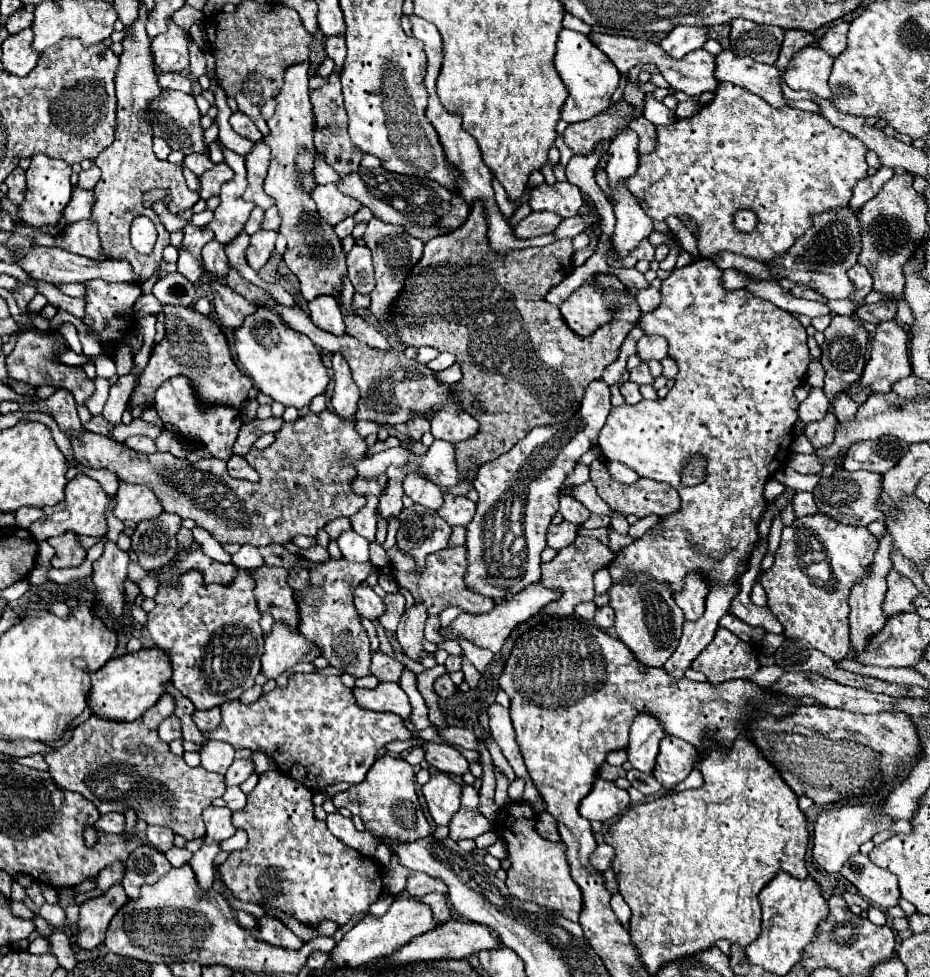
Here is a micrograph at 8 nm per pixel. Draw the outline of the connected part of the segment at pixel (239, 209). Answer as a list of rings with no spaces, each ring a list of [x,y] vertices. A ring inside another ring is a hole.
[[[224,148],[224,160],[232,166],[234,180],[222,186],[220,206],[214,210],[214,220],[208,226],[204,226],[214,232],[216,240],[222,246],[230,244],[234,238],[240,236],[240,232],[244,230],[244,224],[250,218],[250,212],[254,208],[252,204],[242,200],[242,192],[248,186],[244,158]]]

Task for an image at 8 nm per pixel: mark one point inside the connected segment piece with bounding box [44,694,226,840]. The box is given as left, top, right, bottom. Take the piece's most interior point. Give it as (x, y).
(120, 766)

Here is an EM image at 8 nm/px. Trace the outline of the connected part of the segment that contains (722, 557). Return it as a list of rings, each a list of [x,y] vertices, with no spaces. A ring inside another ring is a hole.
[[[708,258],[708,260],[696,260],[684,268],[674,268],[670,272],[670,276],[662,282],[662,302],[656,310],[648,312],[648,314],[642,314],[638,324],[640,328],[644,330],[646,336],[662,336],[666,342],[668,342],[668,358],[672,358],[676,362],[676,366],[680,368],[676,378],[674,378],[674,386],[670,388],[668,396],[664,400],[640,400],[638,404],[634,406],[620,406],[620,408],[612,408],[610,416],[608,416],[608,422],[604,424],[604,428],[600,430],[600,438],[598,438],[598,444],[604,452],[604,456],[608,460],[618,460],[618,462],[624,462],[626,466],[630,466],[632,470],[636,470],[642,478],[652,478],[652,480],[660,480],[660,482],[668,482],[668,484],[674,484],[674,488],[678,490],[680,498],[682,498],[682,508],[672,514],[672,516],[666,516],[662,518],[662,524],[664,524],[664,532],[660,538],[652,538],[648,534],[644,534],[640,540],[632,542],[630,546],[626,546],[618,558],[610,564],[610,576],[614,576],[614,580],[620,580],[626,572],[626,570],[634,570],[634,572],[646,572],[650,574],[652,578],[660,580],[660,582],[670,582],[672,590],[678,592],[682,588],[682,580],[684,580],[684,574],[688,574],[690,570],[700,570],[702,574],[706,574],[706,578],[710,580],[710,584],[728,584],[728,582],[734,582],[738,580],[740,574],[746,572],[746,560],[748,560],[748,554],[758,538],[758,520],[762,518],[764,510],[766,510],[766,500],[762,496],[762,490],[764,490],[764,484],[768,478],[772,478],[778,470],[782,470],[786,464],[788,464],[788,458],[790,458],[790,446],[792,446],[792,438],[794,438],[794,422],[796,422],[796,398],[794,398],[794,388],[800,386],[804,382],[804,376],[806,376],[806,370],[808,370],[808,362],[810,362],[810,352],[808,352],[808,346],[806,346],[806,330],[804,326],[798,322],[798,318],[786,310],[780,310],[778,306],[772,306],[772,302],[768,300],[762,300],[758,296],[754,296],[750,290],[742,288],[742,290],[726,290],[722,286],[722,270]],[[700,454],[702,458],[706,458],[708,462],[708,472],[706,472],[706,478],[704,482],[696,484],[696,486],[684,486],[682,484],[682,472],[688,464],[688,458],[690,456],[696,456]]]

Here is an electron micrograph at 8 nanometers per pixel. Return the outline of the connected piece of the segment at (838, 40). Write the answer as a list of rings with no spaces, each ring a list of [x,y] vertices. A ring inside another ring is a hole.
[[[840,22],[840,24],[836,24],[836,26],[830,26],[830,28],[826,30],[826,34],[822,36],[822,40],[820,40],[820,48],[826,50],[830,56],[836,58],[836,56],[846,48],[848,28],[850,28],[848,22]]]

